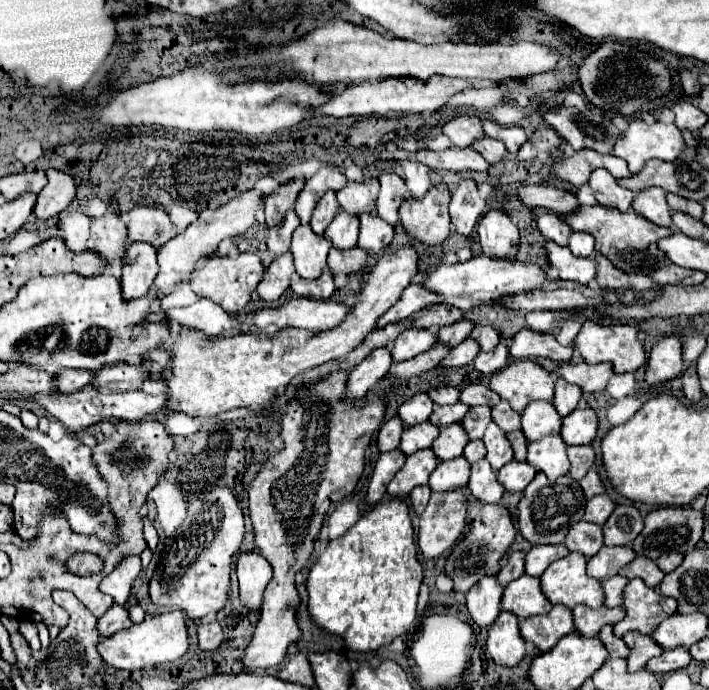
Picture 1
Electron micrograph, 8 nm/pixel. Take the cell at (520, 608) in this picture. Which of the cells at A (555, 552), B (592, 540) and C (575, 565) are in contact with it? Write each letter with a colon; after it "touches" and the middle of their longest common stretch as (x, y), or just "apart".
A: touches (531, 575)
B: apart
C: touches (542, 593)

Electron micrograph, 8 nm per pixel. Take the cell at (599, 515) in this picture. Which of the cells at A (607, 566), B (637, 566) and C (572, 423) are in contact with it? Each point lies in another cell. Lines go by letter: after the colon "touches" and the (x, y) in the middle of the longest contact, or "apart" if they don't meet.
A: apart
B: apart
C: apart

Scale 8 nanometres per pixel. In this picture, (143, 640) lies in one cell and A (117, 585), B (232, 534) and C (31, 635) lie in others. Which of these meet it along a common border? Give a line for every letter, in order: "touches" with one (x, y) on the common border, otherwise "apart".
A: apart
B: touches (177, 609)
C: apart

